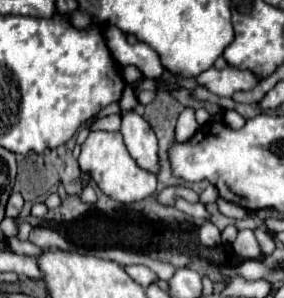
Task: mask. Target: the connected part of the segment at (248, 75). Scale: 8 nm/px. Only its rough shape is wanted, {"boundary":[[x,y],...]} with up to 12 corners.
{"boundary":[[207,69],[199,85],[219,97],[251,91],[259,77],[249,69]]}

